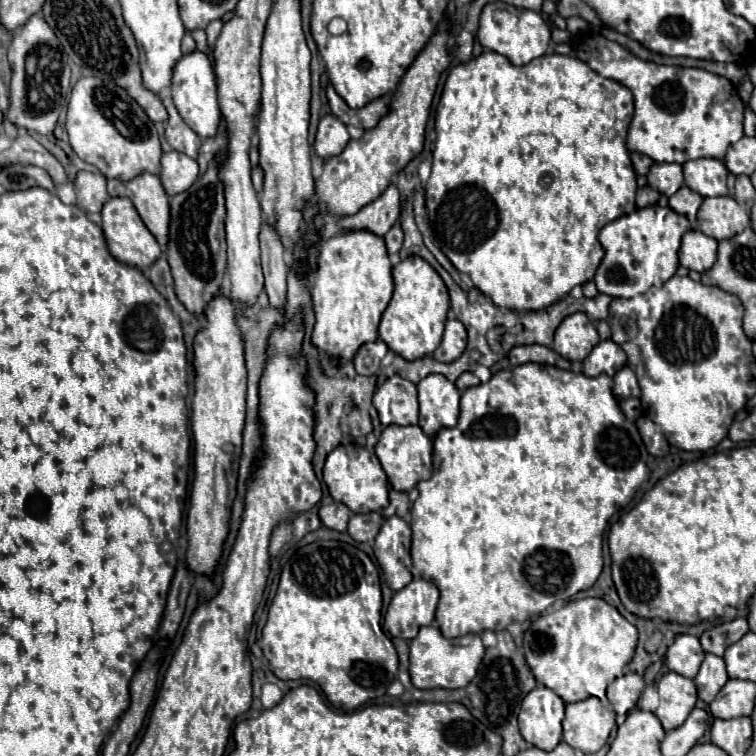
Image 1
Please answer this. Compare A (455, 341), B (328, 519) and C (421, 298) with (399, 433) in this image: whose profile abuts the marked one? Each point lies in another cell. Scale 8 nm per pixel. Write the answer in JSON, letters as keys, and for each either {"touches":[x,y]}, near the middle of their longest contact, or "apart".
{"A":"apart","B":"apart","C":"apart"}

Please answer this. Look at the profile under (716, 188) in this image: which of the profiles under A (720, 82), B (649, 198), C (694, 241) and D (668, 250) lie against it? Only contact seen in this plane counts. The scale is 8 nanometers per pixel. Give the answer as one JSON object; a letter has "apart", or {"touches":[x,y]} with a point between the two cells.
{"A":{"touches":[704,157]},"B":"apart","C":"apart","D":"apart"}

